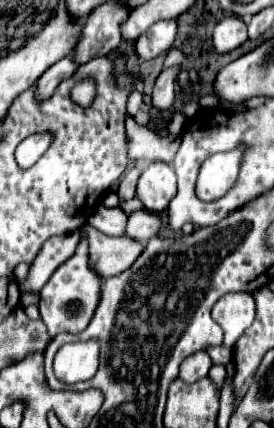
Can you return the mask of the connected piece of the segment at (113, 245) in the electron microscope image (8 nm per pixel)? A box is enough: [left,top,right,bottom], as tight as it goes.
[85,225,143,279]

